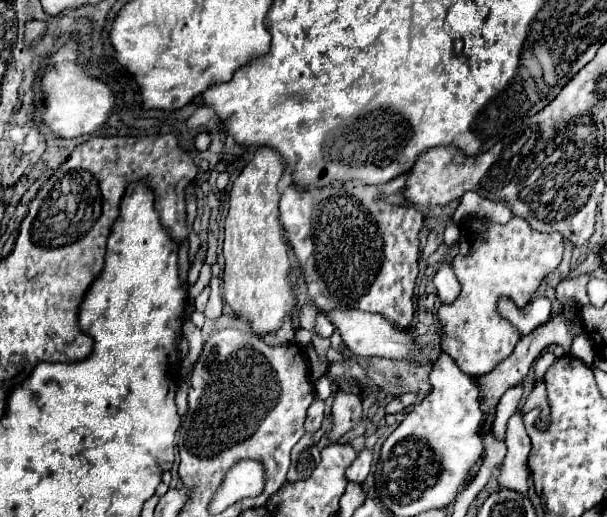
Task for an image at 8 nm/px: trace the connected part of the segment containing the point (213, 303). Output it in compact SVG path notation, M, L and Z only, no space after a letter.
M218 263L211 264L211 280L209 280L209 288L211 288L211 294L209 294L209 302L205 306L205 318L209 320L217 320L219 318L219 312L223 308L223 296L221 296L221 282L219 282L219 274L221 272L221 266Z

